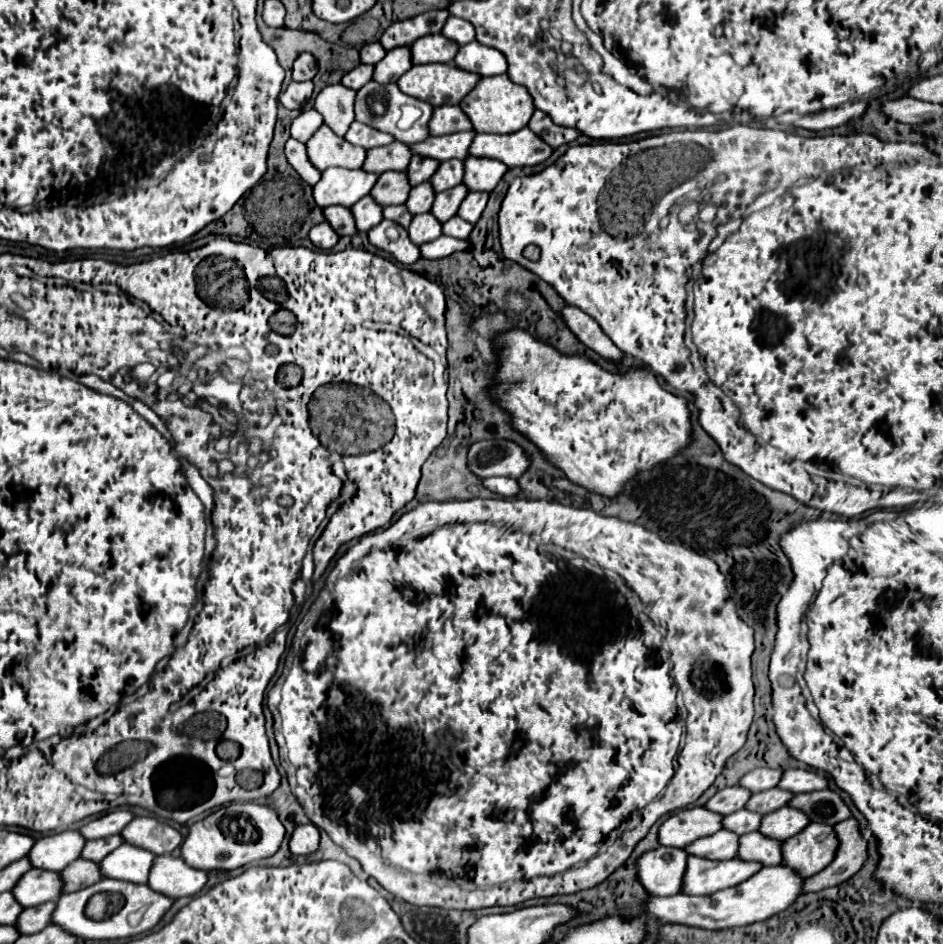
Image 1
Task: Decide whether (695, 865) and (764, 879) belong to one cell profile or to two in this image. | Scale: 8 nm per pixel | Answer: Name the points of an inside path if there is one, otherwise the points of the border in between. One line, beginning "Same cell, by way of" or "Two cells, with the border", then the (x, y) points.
Two cells, with the border (681, 892), (693, 896), (713, 895), (722, 889), (735, 887), (747, 881), (752, 875), (755, 875), (763, 868)

